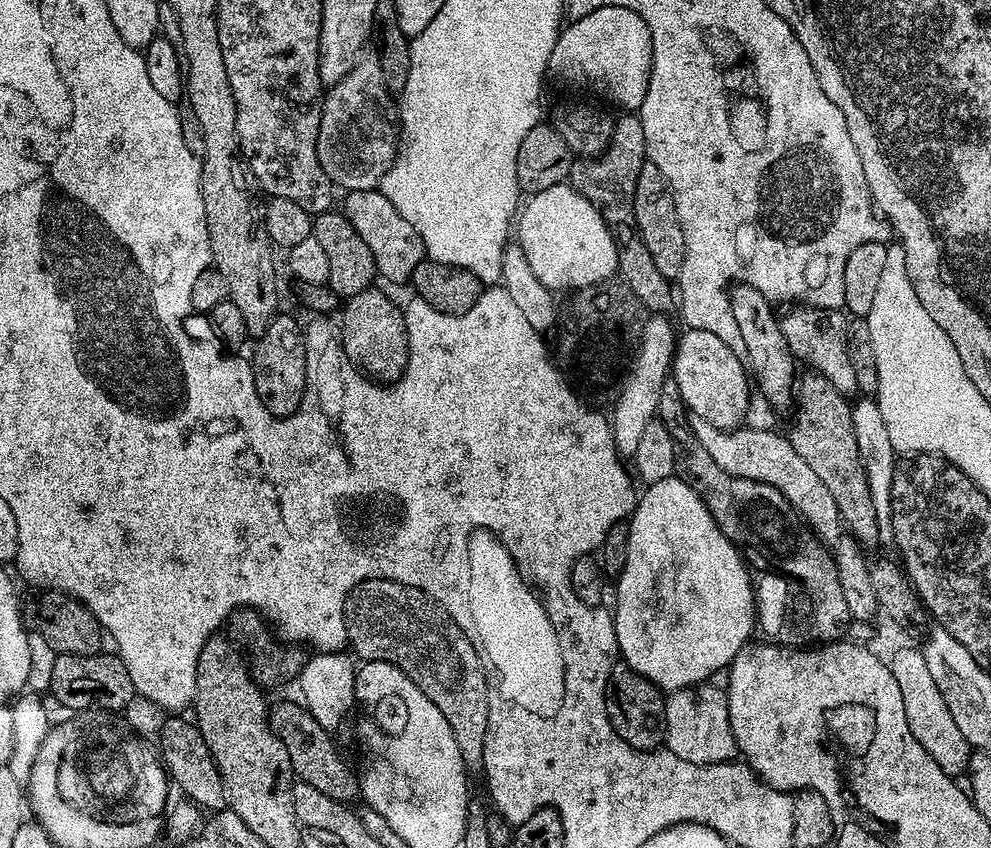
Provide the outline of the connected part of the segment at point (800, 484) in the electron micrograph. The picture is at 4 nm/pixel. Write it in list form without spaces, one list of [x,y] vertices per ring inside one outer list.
[[[692,416],[690,423],[698,442],[702,442],[702,447],[710,453],[710,458],[714,458],[714,462],[718,462],[726,474],[774,486],[788,499],[797,517],[806,521],[815,539],[825,546],[838,543],[842,535],[842,521],[838,506],[834,506],[834,497],[830,490],[826,490],[826,486],[822,486],[822,478],[818,478],[818,474],[814,474],[814,470],[810,470],[807,462],[798,455],[798,450],[794,450],[787,435],[780,433],[779,436],[779,431],[776,430],[767,432],[747,426],[725,430],[714,426],[714,422],[706,422],[706,418],[697,416]]]

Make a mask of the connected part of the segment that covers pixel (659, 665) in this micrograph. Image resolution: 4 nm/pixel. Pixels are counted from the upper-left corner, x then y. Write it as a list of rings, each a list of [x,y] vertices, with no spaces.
[[[648,486],[639,493],[636,507],[627,521],[628,545],[626,546],[626,566],[620,572],[616,584],[616,608],[614,607],[614,619],[616,622],[616,646],[618,656],[623,663],[629,664],[642,678],[646,678],[655,688],[667,694],[676,692],[679,688],[689,688],[691,684],[702,684],[707,682],[710,674],[723,667],[729,667],[732,659],[738,655],[743,648],[753,639],[754,629],[758,624],[756,615],[756,594],[750,575],[750,569],[740,554],[740,550],[732,545],[722,534],[722,530],[711,518],[704,520],[676,520],[672,512],[664,505],[664,496],[661,489],[656,486]]]

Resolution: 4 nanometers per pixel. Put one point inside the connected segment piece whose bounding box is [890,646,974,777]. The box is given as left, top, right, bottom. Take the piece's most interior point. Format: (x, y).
(930, 720)

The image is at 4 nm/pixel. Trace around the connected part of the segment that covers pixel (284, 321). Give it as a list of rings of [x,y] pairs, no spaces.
[[[277,315],[267,330],[255,341],[256,349],[250,355],[254,386],[262,406],[272,416],[293,416],[300,408],[306,386],[308,346],[306,332],[296,325],[292,316]]]

